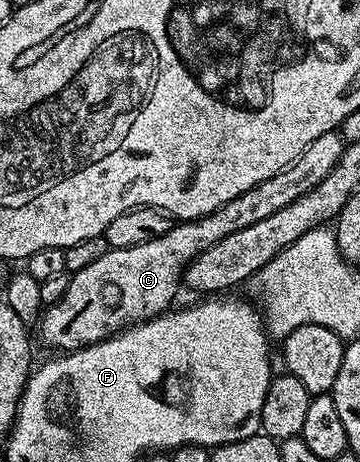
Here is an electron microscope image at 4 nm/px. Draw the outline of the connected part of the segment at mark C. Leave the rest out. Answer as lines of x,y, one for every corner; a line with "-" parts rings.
338,130
321,133
321,137
310,143
305,153
301,153
301,157
297,157
297,161
293,161
291,166
269,177
269,181
261,181
261,185
253,185
253,189
241,193
241,197
233,197
233,201
221,205
221,209
200,219
176,222
169,229
169,233
165,233
165,237
157,237
157,241
145,241
145,245
133,245
129,249
116,247
108,249
101,257
97,257
97,261
93,261
93,265
85,265
85,269
74,272
68,278
65,293
42,312
37,328
39,327
39,335
43,338
44,345
56,347
54,350
59,353
80,351
82,347
105,341
109,336
122,331
124,327
134,327
136,323
143,323
147,319
155,319
162,315
174,304
171,302
174,301
175,294
181,291
183,270
198,255
205,253
209,245
217,245
221,237
229,237
229,233
237,233
237,229
245,229
249,225
257,225
257,221
265,221
265,217
277,213
277,209
285,209
285,205
293,205
297,197
321,185
321,181
329,177
329,173
343,156
344,146
344,140

